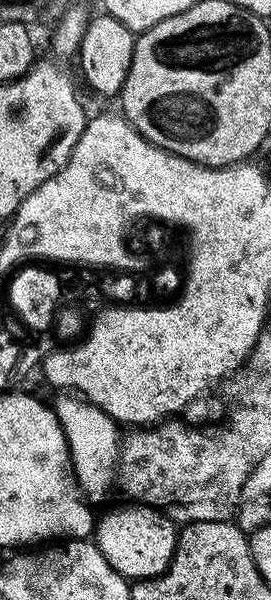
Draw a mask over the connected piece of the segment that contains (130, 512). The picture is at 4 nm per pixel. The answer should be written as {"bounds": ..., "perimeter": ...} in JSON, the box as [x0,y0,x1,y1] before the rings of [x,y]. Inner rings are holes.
{"bounds":[96,502,179,582],"perimeter":[[[145,502],[133,503],[104,513],[96,524],[96,543],[100,554],[108,558],[108,566],[112,566],[112,570],[130,582],[162,575],[172,562],[179,533],[175,521],[165,511]]]}

